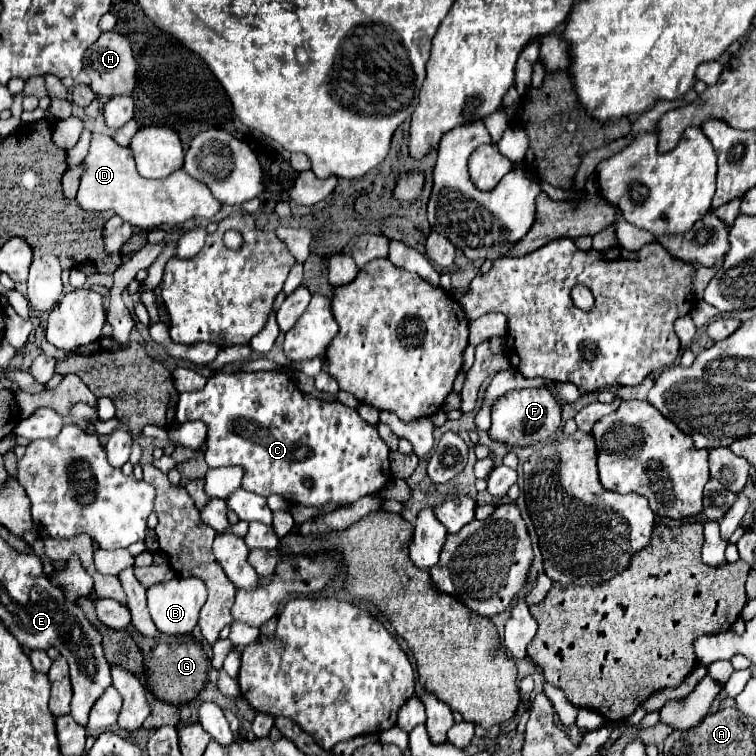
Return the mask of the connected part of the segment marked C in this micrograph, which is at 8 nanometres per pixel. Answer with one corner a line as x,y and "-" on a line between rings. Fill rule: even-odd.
221,372
221,374
213,374
209,378
209,382
205,384
203,390
197,392
187,392
179,396
179,404
177,404
177,420
179,422
187,422
187,420
203,420
209,426
209,438
207,438
207,450
205,450
205,462
209,468
221,468
221,466
243,466
245,468
245,478
243,478
243,488
249,492
255,492
259,496
271,496
271,494
279,494
283,498
287,498
293,504
299,506
313,506
313,508
323,508
327,504
337,504
339,508
343,506
351,506
353,502
357,502
363,496
369,494
377,494
381,492
391,480
391,462
389,462
389,448
385,446
385,442
377,436
377,428
367,424
365,420
361,420
361,416
357,414
355,408
343,406
341,402
323,402
311,394
303,394
291,380
289,376
281,374
281,372

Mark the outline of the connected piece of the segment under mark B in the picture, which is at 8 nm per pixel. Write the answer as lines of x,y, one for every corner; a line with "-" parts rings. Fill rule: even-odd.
173,578
147,590
147,608
153,624
161,634
189,634
199,622
199,610
205,604
207,588
201,578

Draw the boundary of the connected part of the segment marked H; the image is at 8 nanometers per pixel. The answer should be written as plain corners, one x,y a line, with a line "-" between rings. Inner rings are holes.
103,32
99,40
85,52
83,70
91,80
91,90
99,98
115,98
115,96
129,96
137,86
137,60
131,52
129,42
119,32

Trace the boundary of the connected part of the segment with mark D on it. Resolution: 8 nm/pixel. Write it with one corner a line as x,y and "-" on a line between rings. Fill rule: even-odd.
93,134
89,154
81,162
81,166
83,166
83,174
79,178
79,192
77,192
79,206
83,210
113,210
125,222
129,222
131,226
143,228
143,230
151,230
151,228
159,228
159,226
179,226
191,218
211,218
221,206
211,196
209,188
203,182
189,178
189,174
185,174
183,170
179,170
177,174
171,174
169,178
163,178
163,180
147,180
147,178
139,176
135,170
131,148
119,146
111,136

